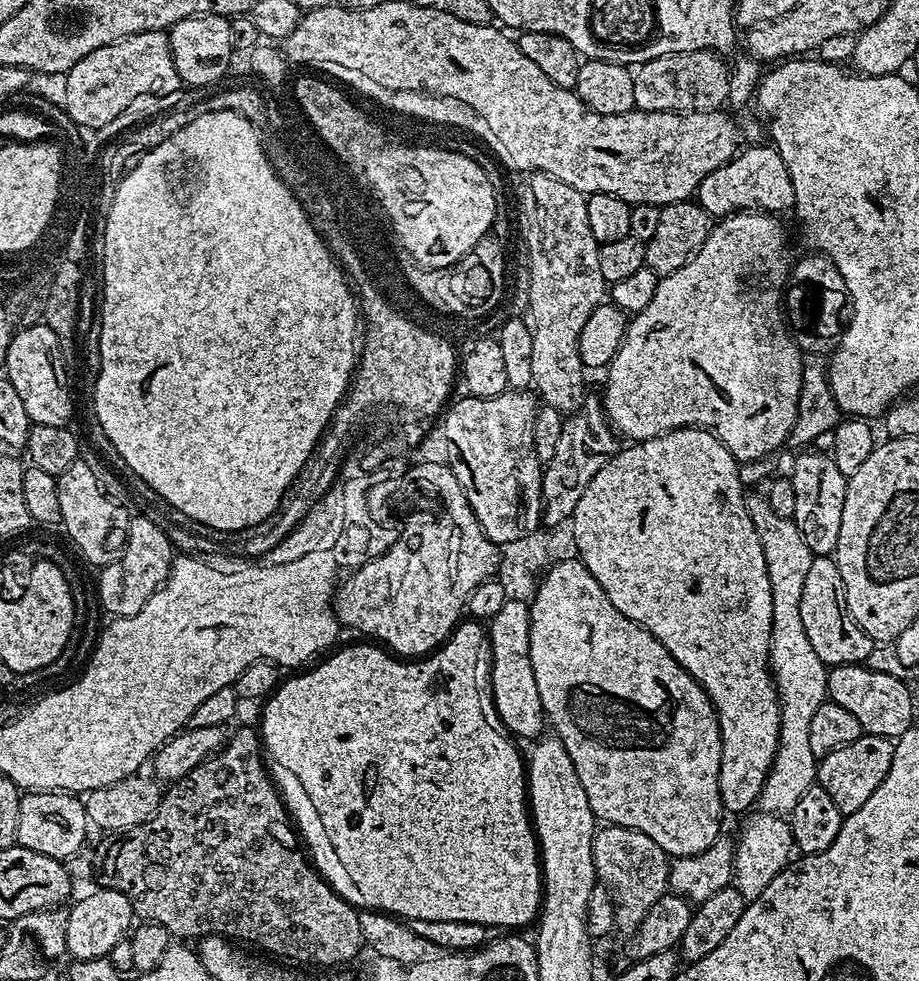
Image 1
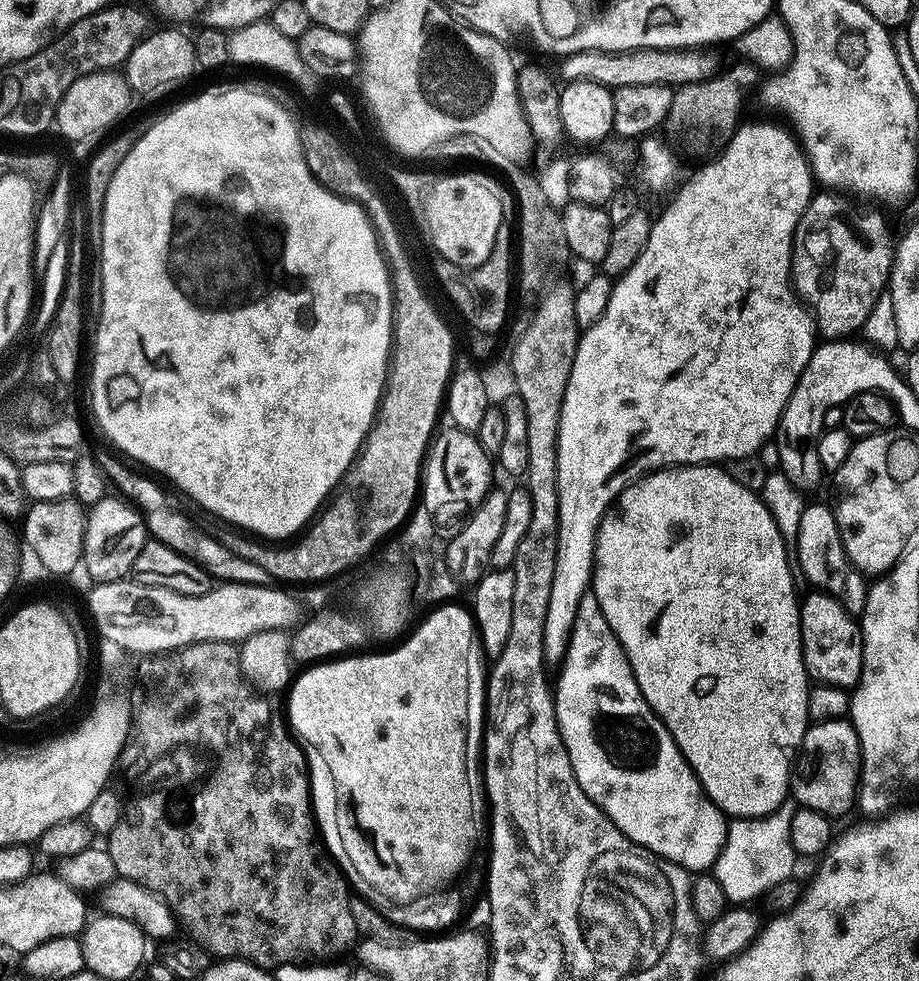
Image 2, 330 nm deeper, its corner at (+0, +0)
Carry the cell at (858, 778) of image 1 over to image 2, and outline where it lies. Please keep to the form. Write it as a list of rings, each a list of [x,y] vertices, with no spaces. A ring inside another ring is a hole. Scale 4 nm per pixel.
[[[824,718],[821,724],[813,723],[809,727],[804,739],[803,751],[808,752],[808,761],[804,764],[804,785],[800,788],[801,801],[799,803],[803,807],[812,808],[829,818],[846,815],[855,804],[858,804],[856,787],[861,787],[862,784],[862,751],[856,729],[852,727],[847,719]]]

